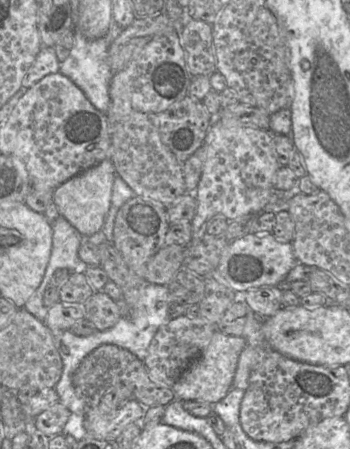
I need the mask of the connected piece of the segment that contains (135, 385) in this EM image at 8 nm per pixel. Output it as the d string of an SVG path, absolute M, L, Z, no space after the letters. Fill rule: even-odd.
M103 344L85 357L74 374L73 385L88 408L99 406L103 396L115 385L127 386L133 399L146 407L167 406L176 400L171 388L160 387L150 380L143 361L128 350L113 344Z

